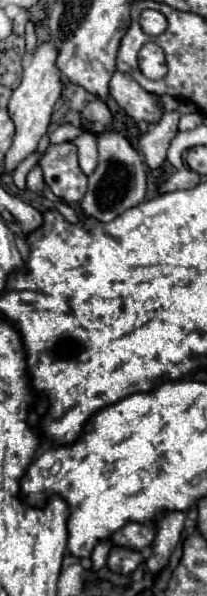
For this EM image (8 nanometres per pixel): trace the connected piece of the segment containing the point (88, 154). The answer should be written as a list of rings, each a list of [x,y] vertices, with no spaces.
[[[85,131],[83,135],[79,135],[75,141],[77,151],[79,151],[79,165],[83,169],[85,175],[91,175],[93,169],[97,167],[97,139],[93,133]]]

